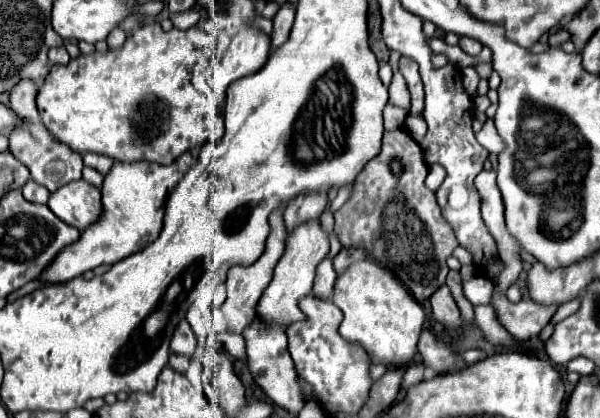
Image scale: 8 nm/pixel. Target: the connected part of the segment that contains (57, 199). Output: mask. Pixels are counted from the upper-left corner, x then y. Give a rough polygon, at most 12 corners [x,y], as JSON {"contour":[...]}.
{"contour":[[84,179],[50,195],[48,207],[78,231],[102,215],[102,193]]}

